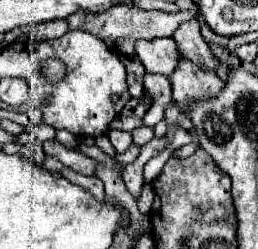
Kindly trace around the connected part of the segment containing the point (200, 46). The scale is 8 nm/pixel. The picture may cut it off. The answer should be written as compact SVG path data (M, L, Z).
M189 20L185 24L179 26L179 30L173 34L181 54L193 62L197 62L197 66L201 66L201 70L217 70L217 66L221 64L219 58L211 52L209 44L203 40L201 30L199 30L199 22L197 20Z

